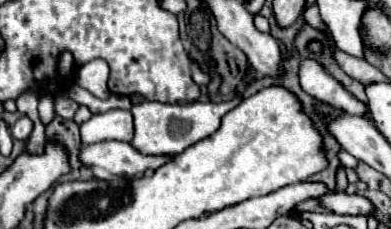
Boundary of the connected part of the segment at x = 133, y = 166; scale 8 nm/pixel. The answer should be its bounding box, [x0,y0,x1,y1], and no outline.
[80,141,172,173]

